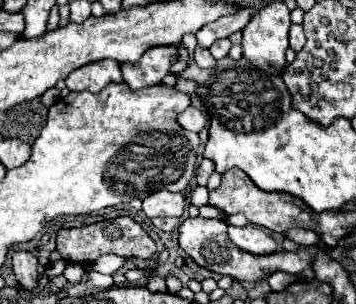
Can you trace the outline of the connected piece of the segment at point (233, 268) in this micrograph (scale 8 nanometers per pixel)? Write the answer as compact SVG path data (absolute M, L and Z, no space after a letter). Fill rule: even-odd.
M204 217L184 219L178 229L178 243L200 267L220 275L230 275L236 281L262 281L262 279L268 279L274 271L300 275L304 269L312 267L316 253L320 251L320 245L310 245L310 247L300 247L298 251L276 251L274 255L256 257L248 251L242 251L228 239L226 223L222 219L204 219Z

